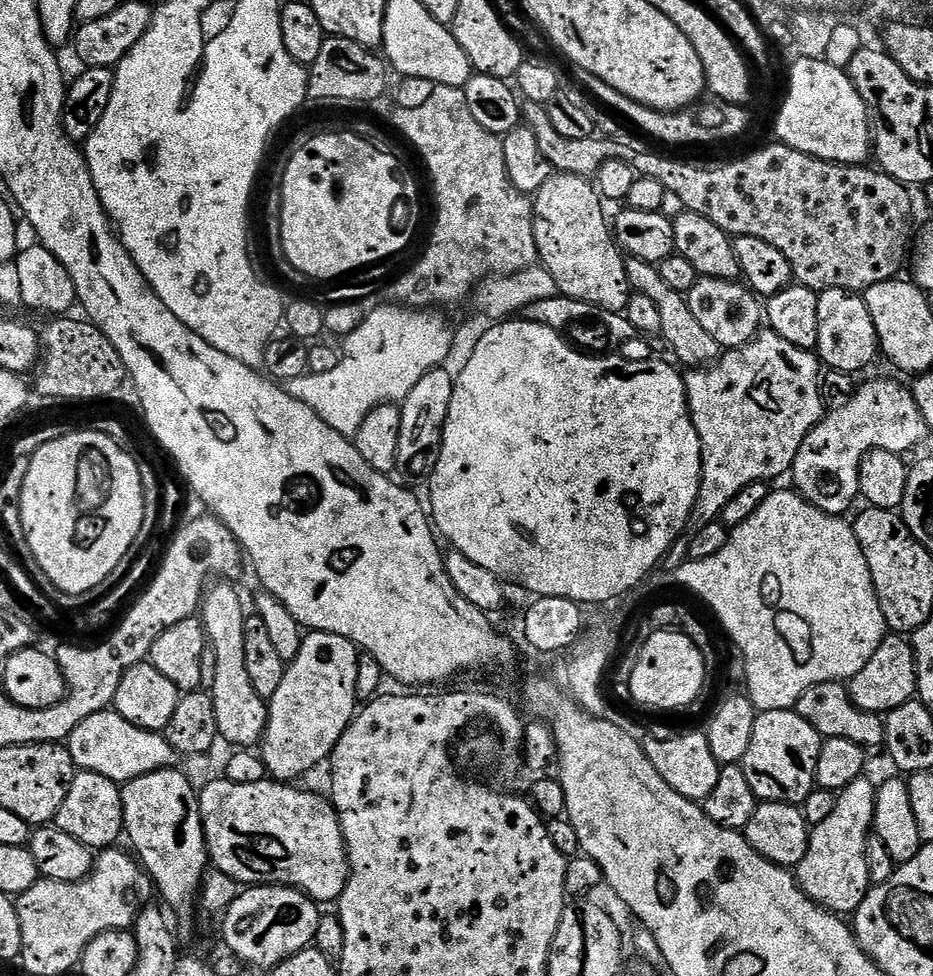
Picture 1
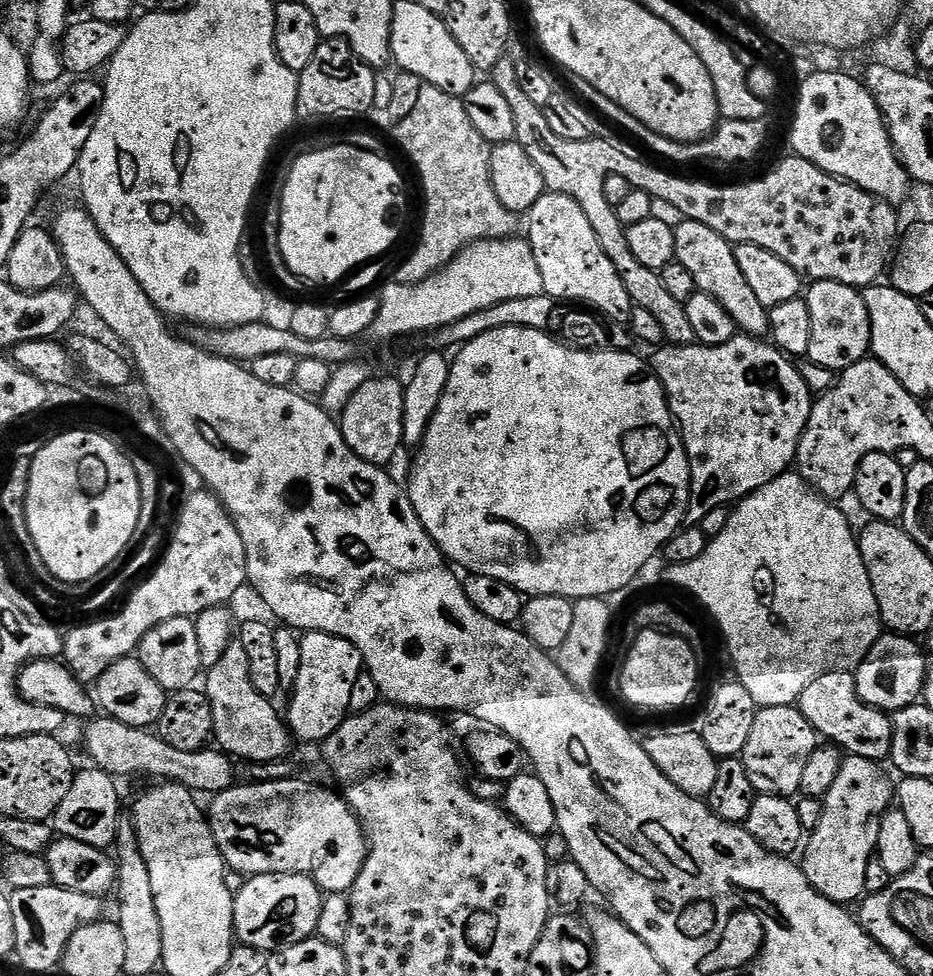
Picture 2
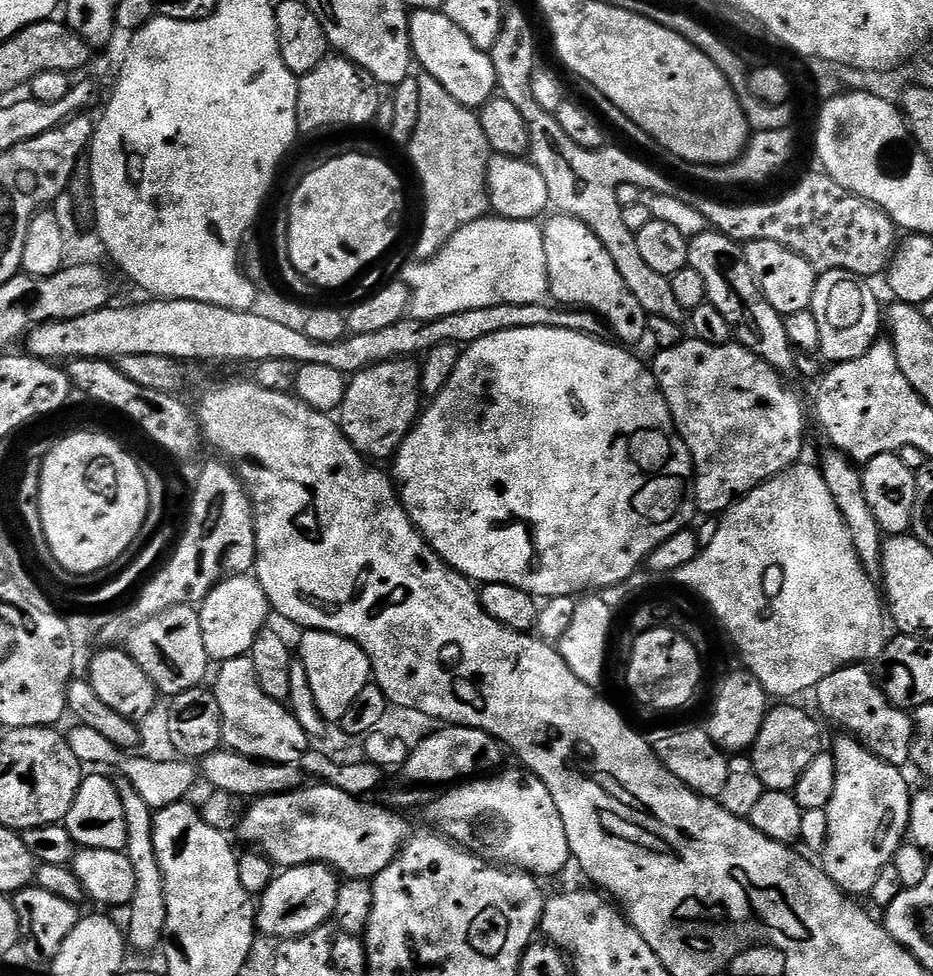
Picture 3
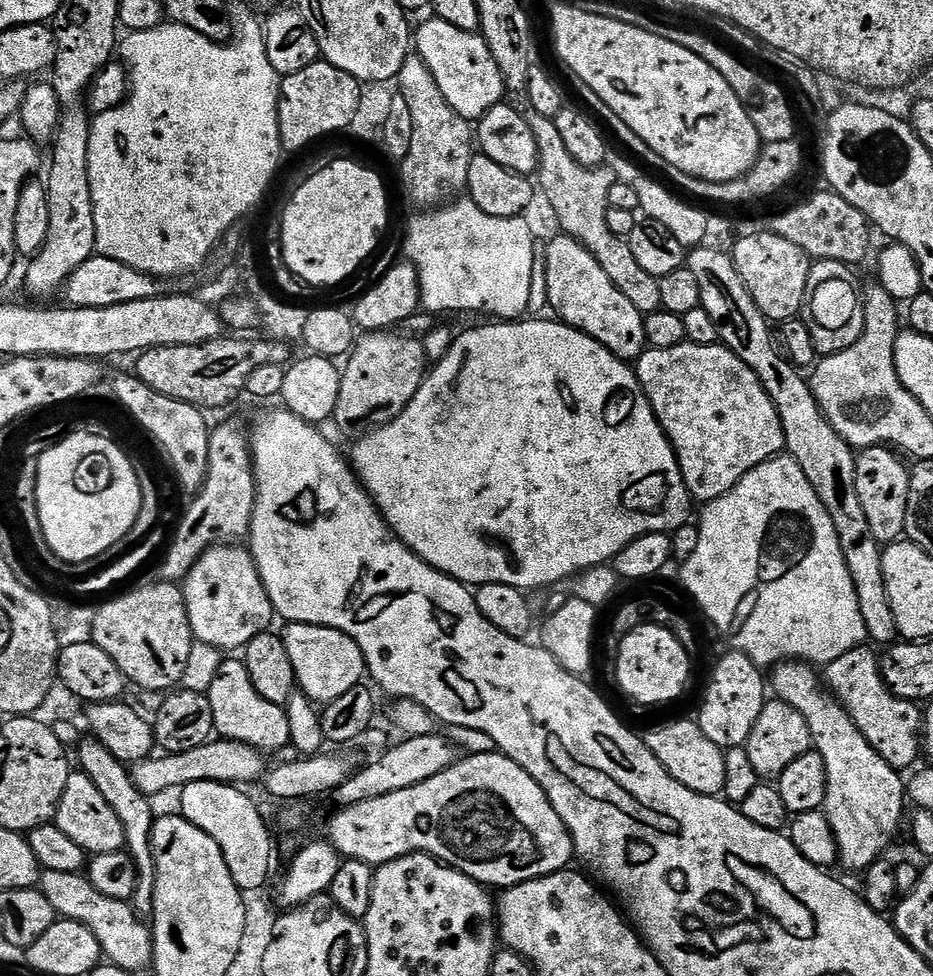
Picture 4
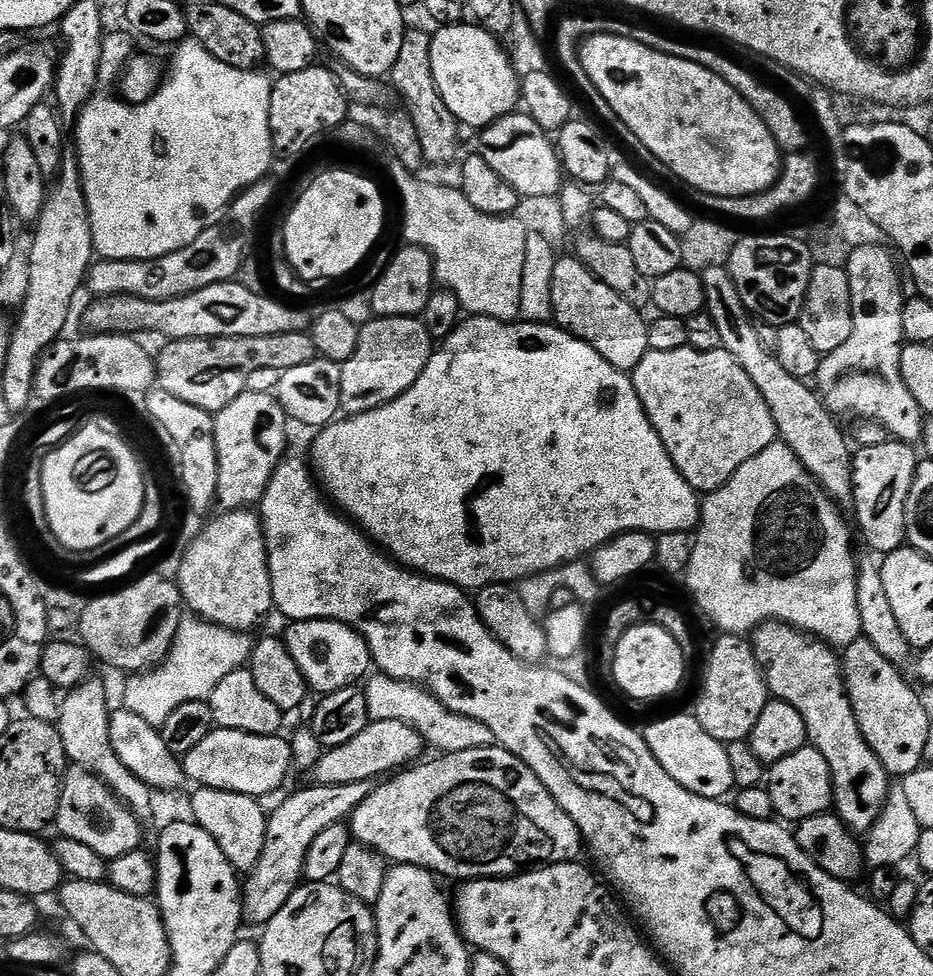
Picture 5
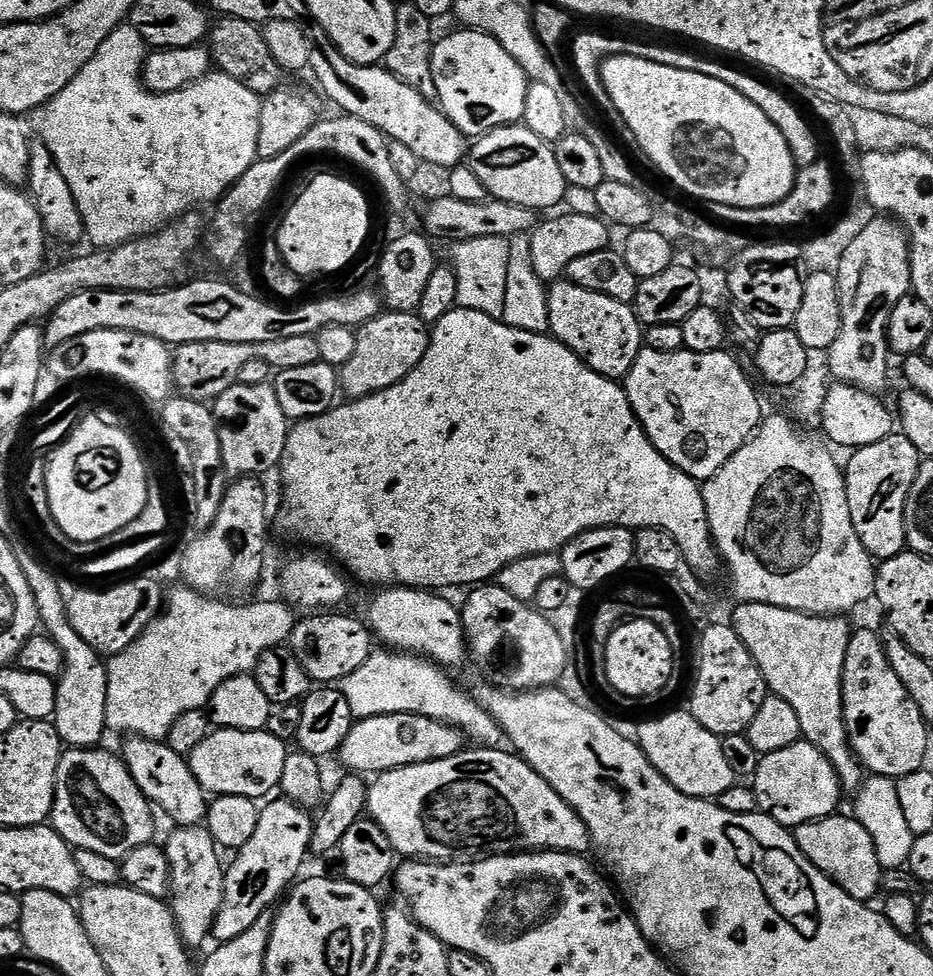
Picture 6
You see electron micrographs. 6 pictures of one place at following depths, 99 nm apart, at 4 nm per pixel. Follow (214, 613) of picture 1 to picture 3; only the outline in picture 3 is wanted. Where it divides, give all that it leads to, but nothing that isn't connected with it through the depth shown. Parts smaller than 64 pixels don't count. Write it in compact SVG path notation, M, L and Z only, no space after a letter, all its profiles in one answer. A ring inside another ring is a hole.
M251 655L230 658L217 668L220 669L216 672L216 685L211 685L210 691L218 706L223 747L252 760L263 760L265 764L297 765L310 748L310 737L281 701L270 698L258 686Z

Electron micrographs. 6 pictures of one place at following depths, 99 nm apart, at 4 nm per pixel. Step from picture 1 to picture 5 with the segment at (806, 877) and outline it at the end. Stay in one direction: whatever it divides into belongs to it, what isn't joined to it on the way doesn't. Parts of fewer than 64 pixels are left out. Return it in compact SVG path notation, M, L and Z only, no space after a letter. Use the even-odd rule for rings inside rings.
M779 622L760 625L750 643L764 669L769 693L802 714L808 744L817 748L830 766L835 815L851 832L868 834L887 806L890 777L878 762L878 754L862 738L858 718L846 695L841 657L817 636Z

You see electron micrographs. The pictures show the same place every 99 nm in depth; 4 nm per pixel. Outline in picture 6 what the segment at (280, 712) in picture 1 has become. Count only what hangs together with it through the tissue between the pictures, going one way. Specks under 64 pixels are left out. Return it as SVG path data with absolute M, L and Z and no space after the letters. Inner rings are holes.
M308 614L292 631L290 651L302 662L306 674L314 682L332 686L344 680L371 658L374 651L374 636L363 619L336 614Z

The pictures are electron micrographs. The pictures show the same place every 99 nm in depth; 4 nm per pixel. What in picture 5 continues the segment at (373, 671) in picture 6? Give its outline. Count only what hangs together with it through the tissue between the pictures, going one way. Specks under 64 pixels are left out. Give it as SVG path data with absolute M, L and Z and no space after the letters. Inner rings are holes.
M383 674L374 676L362 688L368 707L369 721L393 720L394 722L406 722L422 734L425 745L432 747L433 744L434 747L440 748L436 750L444 754L461 752L462 750L491 748L496 744L494 734L490 734L490 726L486 726L469 716L454 714L449 708L442 706L442 702L438 702L438 698L432 695L427 688L418 684L407 684Z

